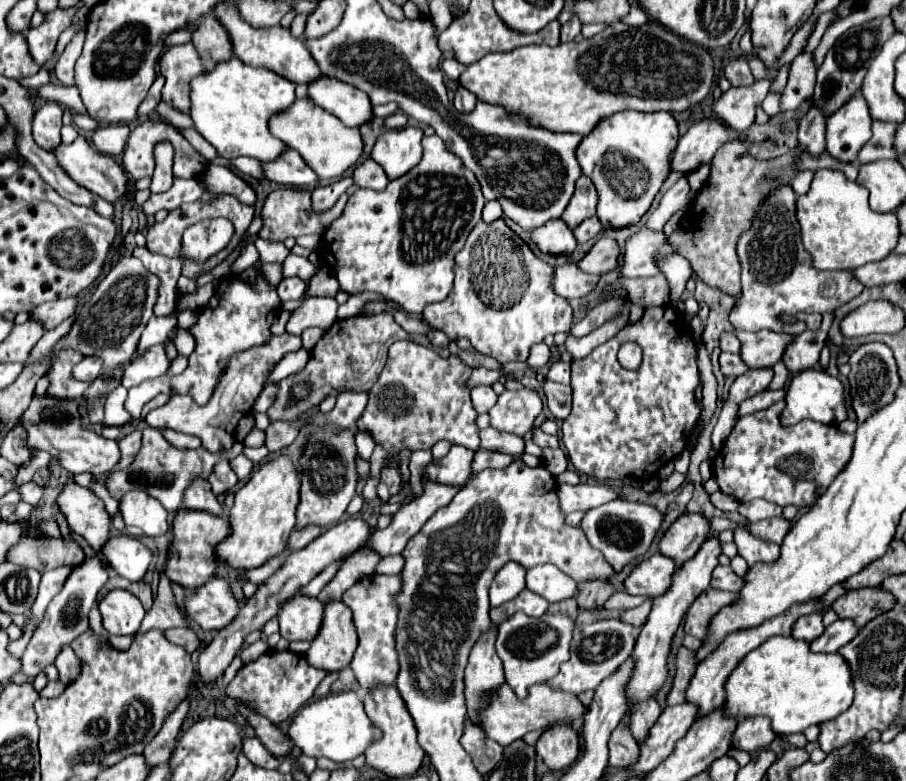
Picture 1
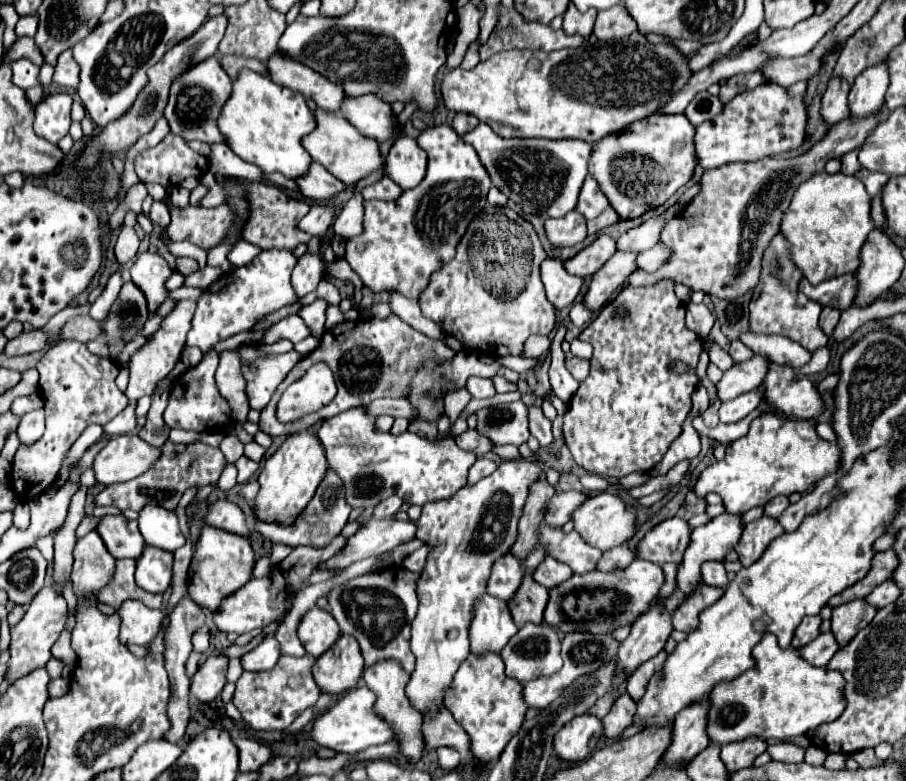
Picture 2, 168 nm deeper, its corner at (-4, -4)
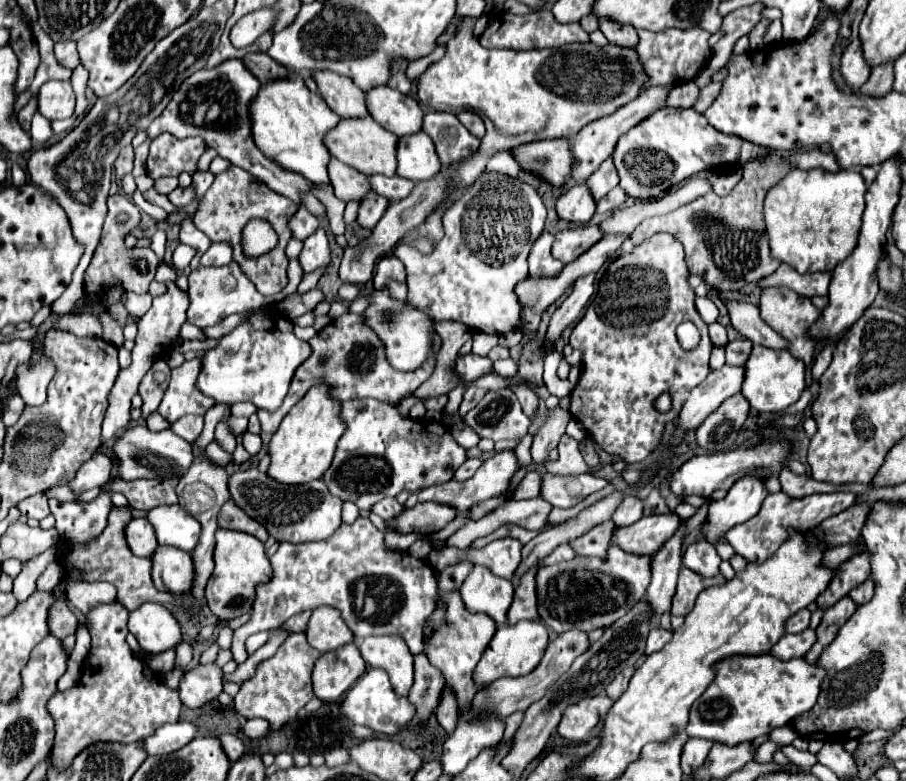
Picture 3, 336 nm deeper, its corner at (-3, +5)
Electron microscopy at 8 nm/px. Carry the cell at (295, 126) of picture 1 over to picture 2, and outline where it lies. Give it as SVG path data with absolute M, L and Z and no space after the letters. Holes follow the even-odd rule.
M318 108L316 118L318 118L316 130L312 134L304 136L302 144L308 150L308 154L312 156L312 160L322 164L326 170L330 170L338 180L352 186L358 180L366 178L368 174L372 174L374 170L384 166L384 158L380 154L378 140L362 136L342 114L330 114L330 112Z

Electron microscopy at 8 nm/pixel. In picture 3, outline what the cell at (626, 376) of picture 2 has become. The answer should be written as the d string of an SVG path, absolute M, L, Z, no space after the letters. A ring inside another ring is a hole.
M669 235L651 237L649 241L645 241L645 245L637 245L633 253L621 253L615 261L609 263L591 305L571 331L569 343L583 349L583 369L575 389L569 395L569 411L583 423L583 429L589 433L589 439L593 443L625 463L639 463L659 447L665 425L679 417L681 405L687 401L691 389L705 381L709 373L709 353L713 345L707 335L707 325L697 315L695 291L687 285L687 277L689 269L685 265L685 253L681 245L677 245L677 241L673 241L673 237ZM689 319L697 319L697 327L701 333L697 349L691 351L679 345L675 333L677 325ZM663 393L669 393L673 401L671 411L667 413L659 413L655 409L655 401Z

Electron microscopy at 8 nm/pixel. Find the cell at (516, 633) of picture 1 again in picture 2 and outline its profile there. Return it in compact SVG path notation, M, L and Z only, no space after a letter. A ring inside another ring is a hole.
M526 624L518 630L518 634L502 648L500 652L504 664L506 664L506 676L518 680L520 684L526 684L540 676L552 676L562 668L560 658L560 638L548 624Z

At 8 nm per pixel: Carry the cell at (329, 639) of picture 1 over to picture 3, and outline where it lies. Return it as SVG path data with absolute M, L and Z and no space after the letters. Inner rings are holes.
M355 641L345 643L335 651L323 653L315 661L315 669L311 675L315 697L327 703L337 701L359 679L363 671L365 661Z

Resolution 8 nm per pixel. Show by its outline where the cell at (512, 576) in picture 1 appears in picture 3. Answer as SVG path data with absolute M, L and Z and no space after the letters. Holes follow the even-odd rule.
M505 537L491 541L481 549L467 549L467 557L473 563L481 563L487 567L495 577L511 579L521 563L521 543L517 539Z

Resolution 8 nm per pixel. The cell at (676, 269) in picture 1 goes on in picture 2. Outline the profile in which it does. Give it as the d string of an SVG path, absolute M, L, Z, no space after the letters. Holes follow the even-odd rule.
M656 244L654 248L650 248L648 252L642 252L636 256L636 264L644 270L644 272L656 272L664 260L670 256L670 250L662 244Z

